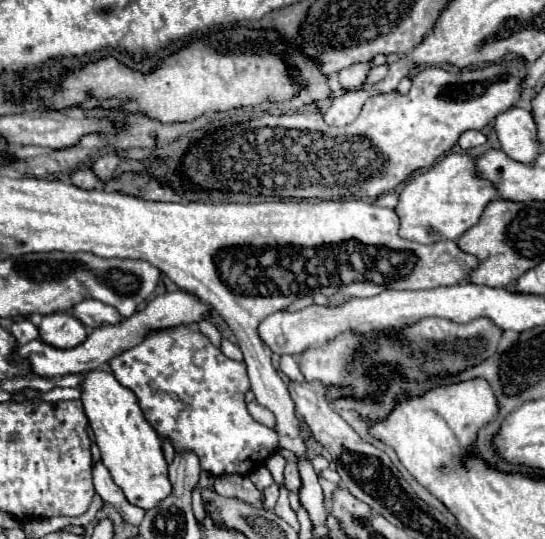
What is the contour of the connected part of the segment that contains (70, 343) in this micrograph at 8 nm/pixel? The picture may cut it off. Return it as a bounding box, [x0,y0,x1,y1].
[39,313,87,349]

